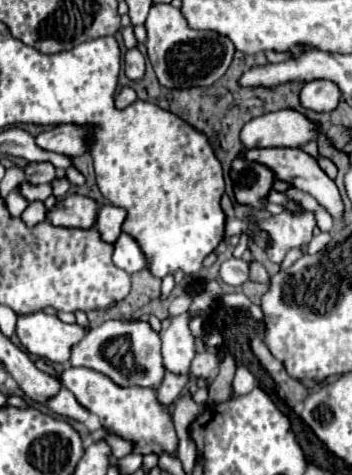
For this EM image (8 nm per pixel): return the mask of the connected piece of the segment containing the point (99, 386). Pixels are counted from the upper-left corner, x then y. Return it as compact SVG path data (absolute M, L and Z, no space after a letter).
M68 366L62 374L62 384L76 396L78 404L86 408L90 414L100 418L100 424L120 436L122 440L132 442L134 454L170 454L176 456L178 450L178 436L168 412L168 406L160 404L156 398L154 388L140 388L140 386L118 386L108 376L92 370L92 368L72 368Z

